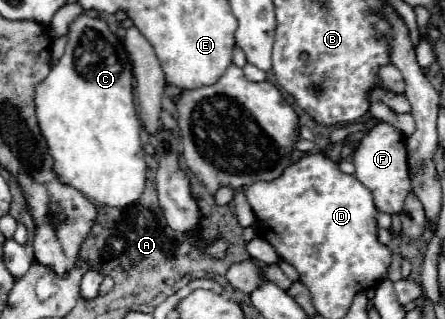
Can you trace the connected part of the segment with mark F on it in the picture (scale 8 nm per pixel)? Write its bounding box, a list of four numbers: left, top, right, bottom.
[352,122,412,216]

